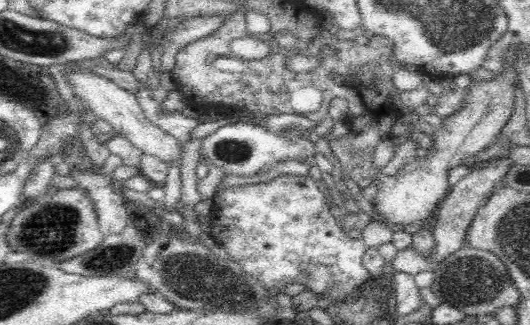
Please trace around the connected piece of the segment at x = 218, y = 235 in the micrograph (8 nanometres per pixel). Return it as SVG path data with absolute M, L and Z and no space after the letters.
M284 174L268 182L230 187L215 198L209 221L212 238L226 248L229 259L241 264L266 289L281 290L288 284L298 283L312 289L317 295L327 292L333 301L348 300L350 296L360 293L366 284L371 283L370 273L363 265L364 253L371 247L378 248L385 242L391 242L394 232L384 222L371 219L358 238L349 237L332 216L321 188L309 175Z

